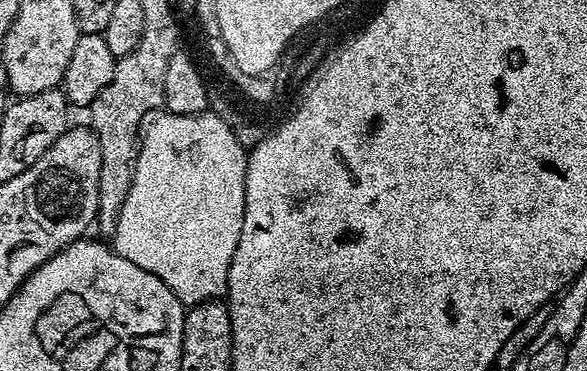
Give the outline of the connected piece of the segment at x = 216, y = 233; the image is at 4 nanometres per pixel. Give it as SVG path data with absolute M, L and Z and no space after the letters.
M166 113L157 114L142 131L140 152L136 155L130 193L126 193L126 201L122 205L122 213L118 217L114 250L122 257L126 257L126 261L138 265L138 269L146 269L146 273L154 273L154 277L158 277L158 281L162 281L162 285L166 285L174 293L174 297L178 297L178 301L184 304L185 308L189 309L200 303L219 300L221 297L227 296L230 261L234 261L234 249L238 249L238 237L242 237L242 221L246 209L246 189L243 188L241 182L243 170L244 162L241 159L240 148L236 146L236 140L232 139L228 128L224 123L220 123L220 120L213 118L181 119L171 118Z

